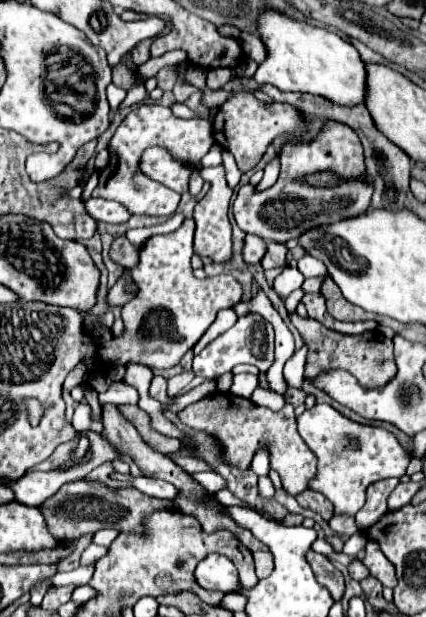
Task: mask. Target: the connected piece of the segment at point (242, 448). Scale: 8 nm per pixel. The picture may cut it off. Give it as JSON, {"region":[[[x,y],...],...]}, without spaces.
{"region":[[[214,393],[184,407],[182,411],[178,411],[178,417],[184,425],[212,435],[220,445],[224,463],[240,471],[246,471],[256,451],[260,447],[266,447],[270,453],[270,467],[280,475],[282,487],[292,497],[306,491],[310,479],[314,479],[316,475],[314,455],[296,431],[296,413],[290,403],[286,403],[280,411],[272,411],[268,407],[258,407],[254,403],[246,405],[240,401],[238,405],[236,397],[230,393]]]}

